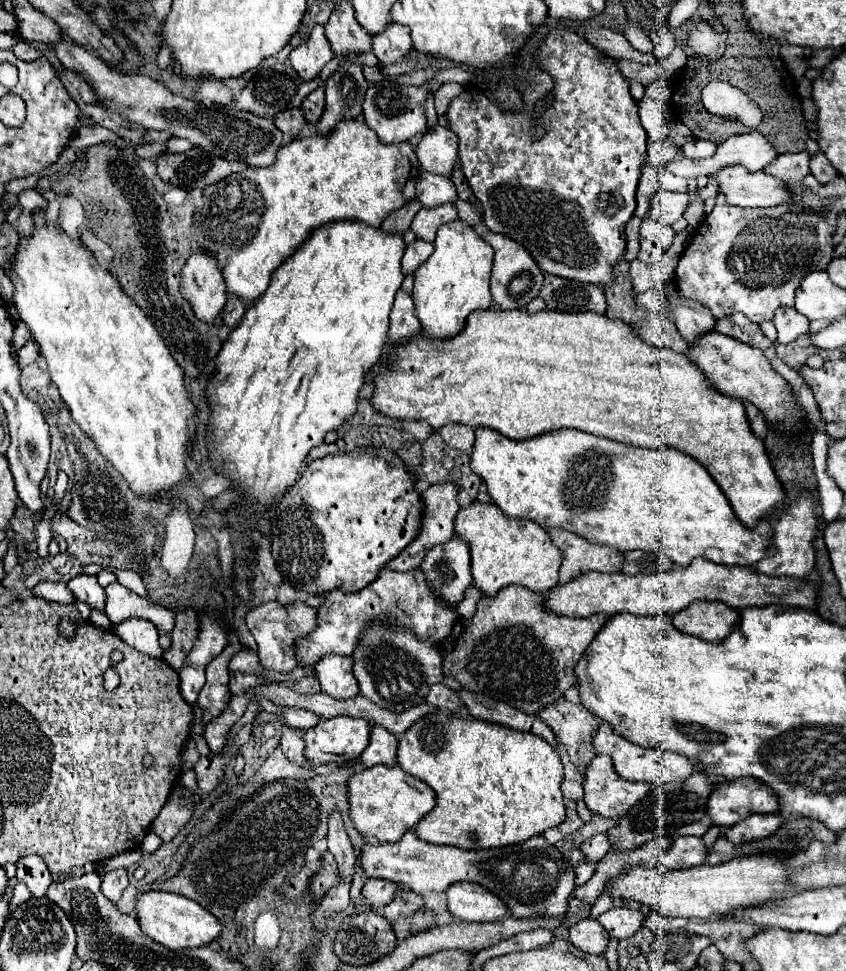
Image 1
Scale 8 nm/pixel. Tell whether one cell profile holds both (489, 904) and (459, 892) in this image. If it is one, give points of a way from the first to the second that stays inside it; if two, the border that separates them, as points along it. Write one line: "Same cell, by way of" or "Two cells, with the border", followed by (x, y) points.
Same cell, by way of (480, 899)

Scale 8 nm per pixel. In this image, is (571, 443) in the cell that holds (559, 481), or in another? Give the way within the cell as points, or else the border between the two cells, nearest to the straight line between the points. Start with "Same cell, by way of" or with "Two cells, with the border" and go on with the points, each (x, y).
Same cell, by way of (556, 459)

